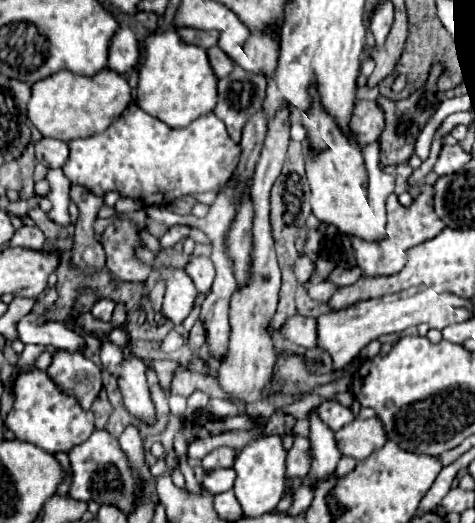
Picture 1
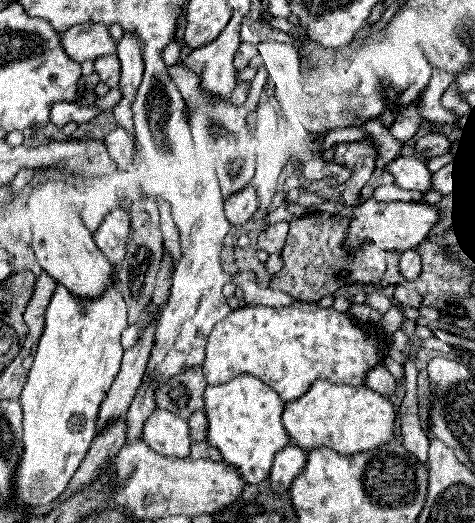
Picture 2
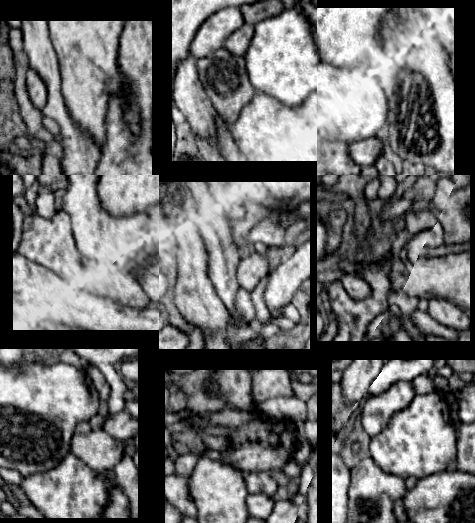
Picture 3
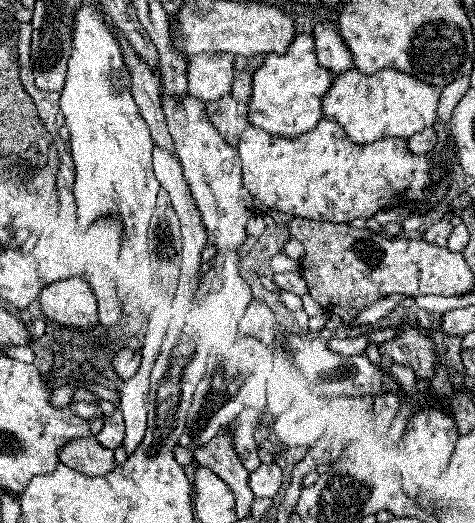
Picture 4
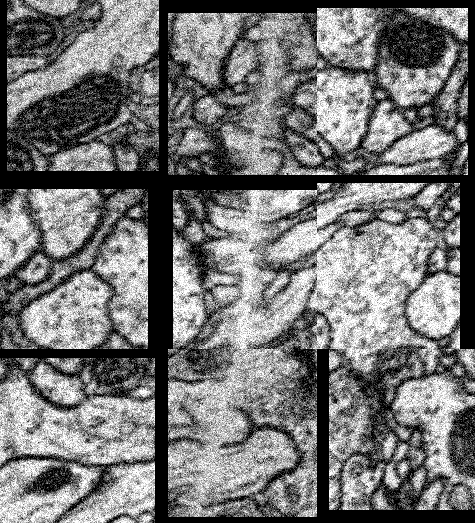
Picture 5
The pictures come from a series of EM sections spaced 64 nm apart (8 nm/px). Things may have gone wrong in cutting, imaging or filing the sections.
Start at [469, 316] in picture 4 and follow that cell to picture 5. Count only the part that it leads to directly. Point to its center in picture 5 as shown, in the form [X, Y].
[311, 155]

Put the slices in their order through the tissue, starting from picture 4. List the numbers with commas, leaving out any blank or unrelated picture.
4, 2, 1, 3, 5

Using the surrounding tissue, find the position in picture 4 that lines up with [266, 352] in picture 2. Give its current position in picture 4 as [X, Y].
[298, 166]

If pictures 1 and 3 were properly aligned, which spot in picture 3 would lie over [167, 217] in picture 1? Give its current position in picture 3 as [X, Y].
[277, 222]

